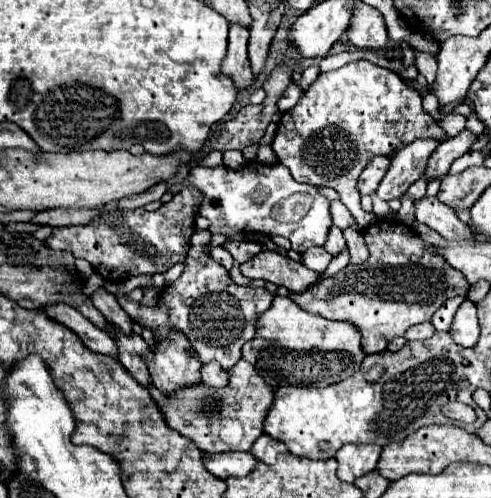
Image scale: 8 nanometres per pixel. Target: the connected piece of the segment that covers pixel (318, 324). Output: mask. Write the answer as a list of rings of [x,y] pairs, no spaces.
[[[274,296],[272,306],[260,314],[256,338],[242,348],[242,356],[266,378],[266,382],[274,388],[280,386],[330,386],[340,380],[350,378],[354,372],[358,372],[366,352],[362,350],[362,334],[354,324],[350,322],[338,322],[338,320],[326,320],[324,316],[310,314],[302,310],[298,304],[294,304],[288,296]]]

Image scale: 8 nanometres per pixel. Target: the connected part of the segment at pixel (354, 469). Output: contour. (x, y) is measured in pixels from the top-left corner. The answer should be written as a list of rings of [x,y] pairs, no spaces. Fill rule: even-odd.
[[[346,444],[338,450],[338,478],[354,482],[356,478],[376,470],[382,448],[378,444]]]

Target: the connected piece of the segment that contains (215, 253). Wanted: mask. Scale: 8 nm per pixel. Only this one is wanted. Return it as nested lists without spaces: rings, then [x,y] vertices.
[[[216,246],[215,248],[211,249],[210,255],[218,263],[223,265],[227,271],[230,271],[233,266],[233,258],[223,246]]]

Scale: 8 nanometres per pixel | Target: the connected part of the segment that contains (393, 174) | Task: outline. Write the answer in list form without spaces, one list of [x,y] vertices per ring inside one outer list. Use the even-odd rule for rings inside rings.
[[[418,138],[412,144],[406,144],[404,148],[400,148],[392,156],[390,168],[384,180],[380,182],[376,194],[382,200],[400,198],[410,188],[410,184],[414,184],[424,174],[428,158],[438,144],[440,140],[434,140],[434,138]]]

